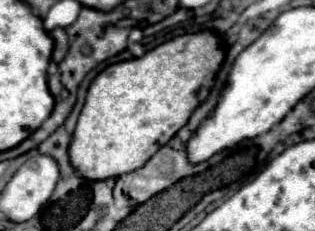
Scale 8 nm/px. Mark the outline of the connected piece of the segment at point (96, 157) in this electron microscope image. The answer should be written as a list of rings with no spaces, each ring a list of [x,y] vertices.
[[[198,32],[172,38],[158,48],[146,52],[142,58],[132,58],[104,68],[88,88],[86,102],[68,148],[70,164],[74,166],[74,170],[78,170],[82,178],[94,176],[88,180],[96,182],[142,168],[150,160],[150,156],[156,154],[158,148],[164,146],[188,122],[194,108],[208,96],[214,84],[214,76],[224,62],[224,56],[226,52],[216,34]]]

